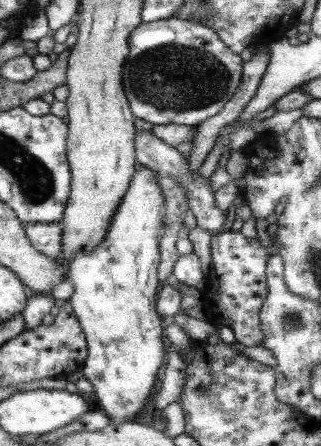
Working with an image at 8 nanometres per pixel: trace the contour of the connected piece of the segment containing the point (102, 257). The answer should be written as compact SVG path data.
M146 166L136 171L104 240L90 252L78 252L65 261L66 279L75 288L67 302L73 308L87 341L88 354L81 371L84 379L92 383L94 394L98 398L98 409L106 412L111 424L133 421L144 410L148 400L152 398L156 375L164 364L166 355L164 340L161 340L162 317L155 305L157 292L163 285L157 277L157 266L160 262L159 232L164 226L164 222L161 222L161 208L165 202L157 176L156 172Z

